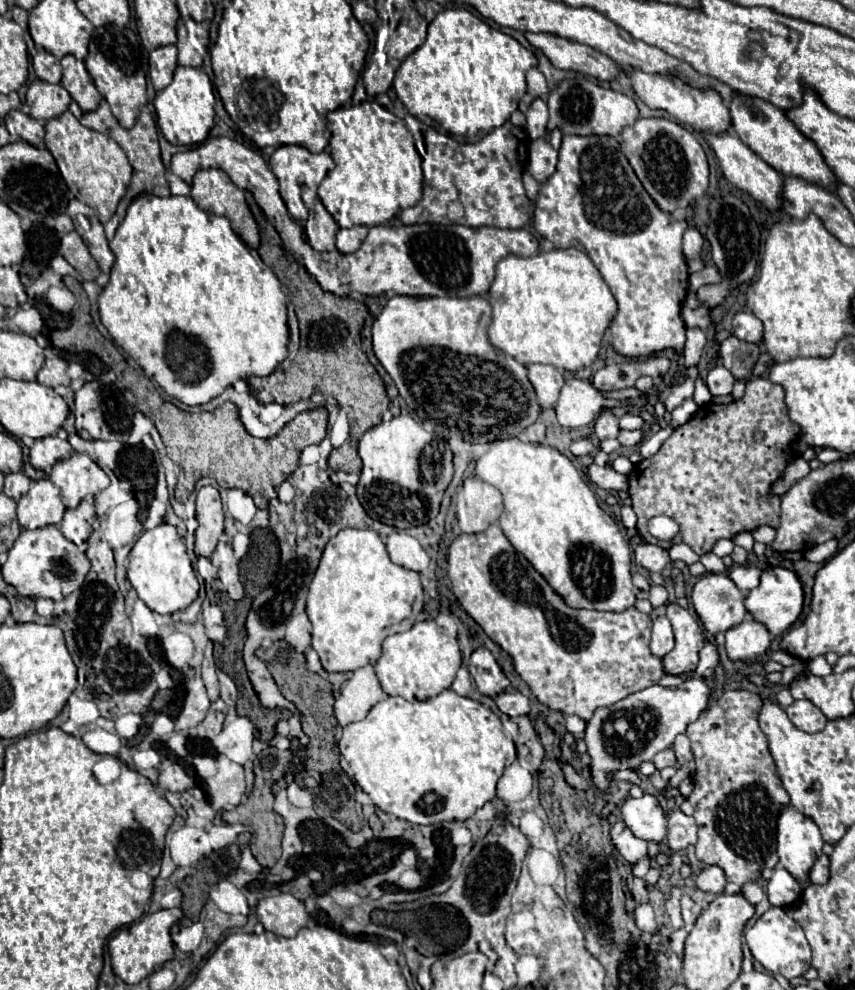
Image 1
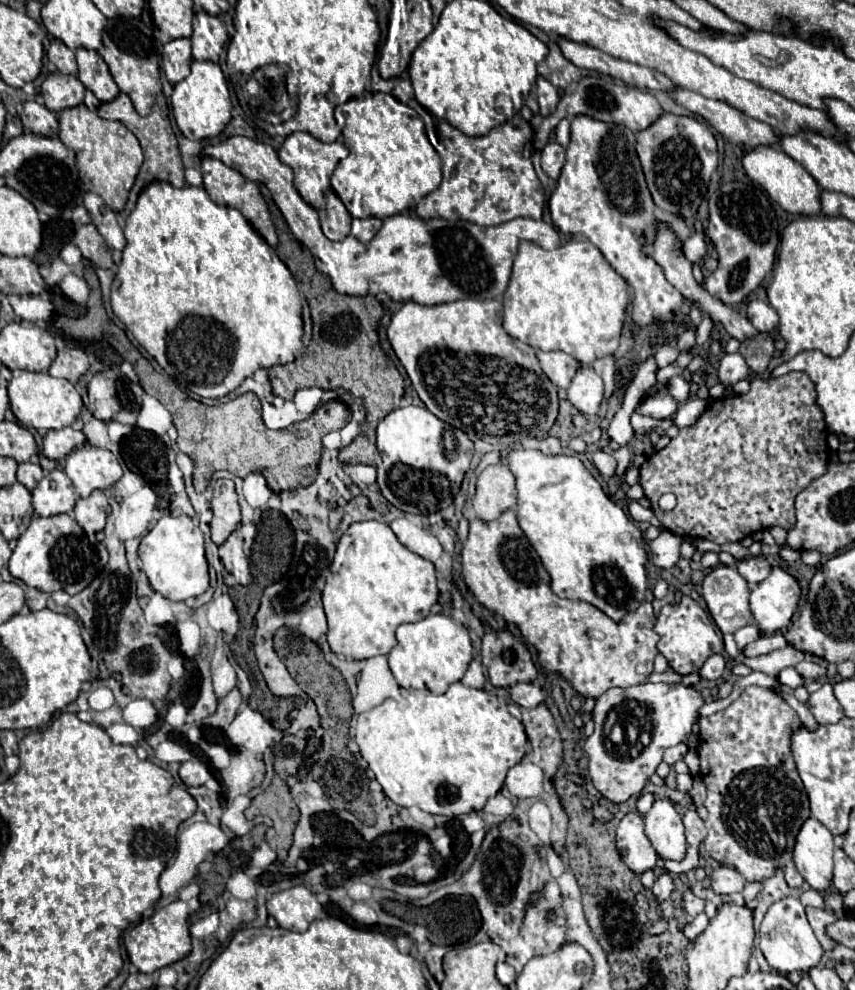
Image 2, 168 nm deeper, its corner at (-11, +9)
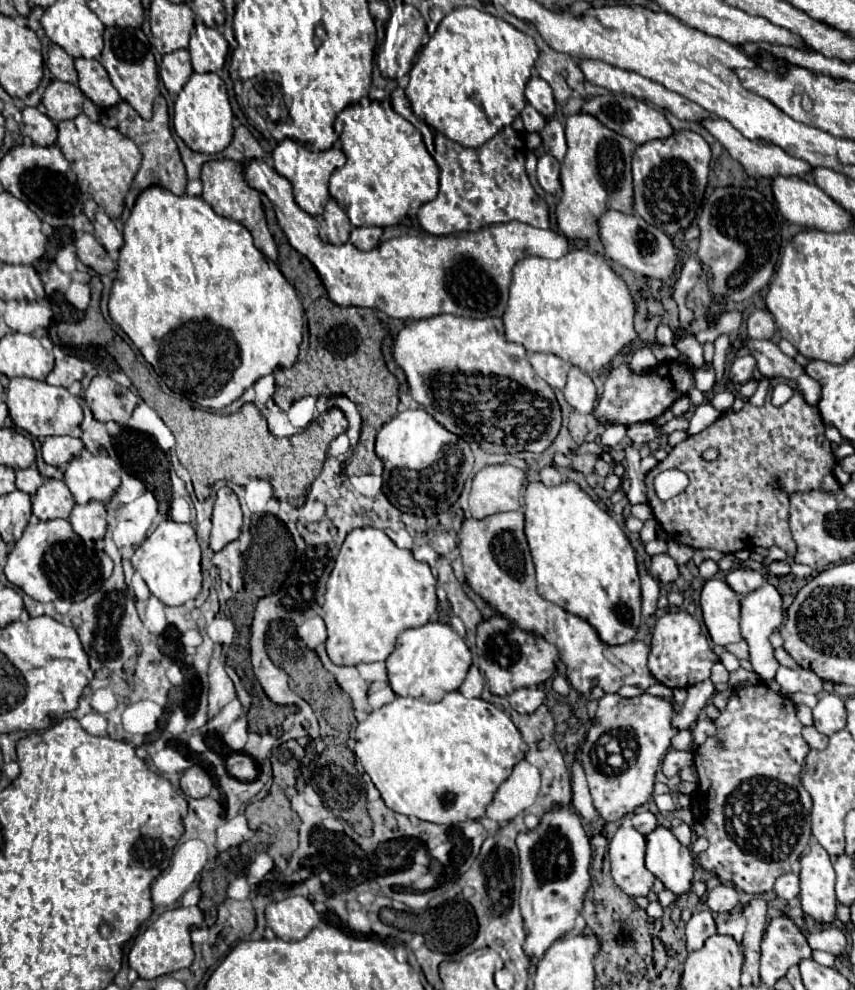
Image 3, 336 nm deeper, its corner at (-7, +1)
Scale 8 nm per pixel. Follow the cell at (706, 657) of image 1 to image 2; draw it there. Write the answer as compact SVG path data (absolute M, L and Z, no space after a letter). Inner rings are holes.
M711 655L711 659L707 659L707 663L703 663L701 667L701 677L705 679L719 679L725 671L725 657L723 655Z

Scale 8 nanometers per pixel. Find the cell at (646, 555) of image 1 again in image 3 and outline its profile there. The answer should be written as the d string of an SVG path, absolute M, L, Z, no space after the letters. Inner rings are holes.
M655 555L655 557L651 557L649 573L661 583L673 583L679 577L677 565L675 565L675 561L669 555Z

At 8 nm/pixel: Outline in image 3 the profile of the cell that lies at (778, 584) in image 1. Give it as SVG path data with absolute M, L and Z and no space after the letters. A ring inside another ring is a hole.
M765 583L763 587L755 589L753 593L745 595L741 599L741 637L747 641L749 645L749 653L751 653L751 665L753 671L765 681L771 683L775 679L775 671L779 669L779 661L773 655L773 647L769 643L769 635L781 625L783 621L783 601L779 591L771 585Z

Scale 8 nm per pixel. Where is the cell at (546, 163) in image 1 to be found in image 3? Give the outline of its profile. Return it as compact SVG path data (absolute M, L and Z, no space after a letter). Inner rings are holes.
M543 155L537 163L537 181L543 187L545 193L559 193L561 181L559 181L559 161L553 155Z

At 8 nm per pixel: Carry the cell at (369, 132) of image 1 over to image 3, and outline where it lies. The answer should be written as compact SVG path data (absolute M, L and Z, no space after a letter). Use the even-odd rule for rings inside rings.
M361 101L345 107L336 118L334 130L341 139L347 163L333 171L329 179L329 193L347 213L353 227L397 225L411 209L419 209L423 203L435 199L439 191L439 167L425 149L419 129L397 115L389 101Z

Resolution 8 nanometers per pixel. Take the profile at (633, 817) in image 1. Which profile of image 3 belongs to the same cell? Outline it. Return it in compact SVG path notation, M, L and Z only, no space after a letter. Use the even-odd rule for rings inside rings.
M659 825L647 837L647 869L677 897L691 891L693 883L693 855L683 847L671 829Z

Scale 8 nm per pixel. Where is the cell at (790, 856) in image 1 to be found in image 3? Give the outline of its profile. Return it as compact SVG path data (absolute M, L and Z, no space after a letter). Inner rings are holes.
M817 843L801 857L801 909L815 923L835 921L835 871L829 853Z

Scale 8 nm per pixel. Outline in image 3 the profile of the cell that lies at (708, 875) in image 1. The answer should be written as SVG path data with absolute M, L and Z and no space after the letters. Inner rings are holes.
M717 885L707 893L707 905L715 913L729 913L739 905L739 893L733 887Z

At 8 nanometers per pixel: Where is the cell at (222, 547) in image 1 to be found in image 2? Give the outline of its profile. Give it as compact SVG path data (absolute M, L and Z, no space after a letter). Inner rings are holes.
M233 531L229 535L229 539L219 547L219 557L225 565L225 569L241 583L241 585L249 585L251 583L251 575L249 575L249 559L243 553L243 537L239 535L239 531Z

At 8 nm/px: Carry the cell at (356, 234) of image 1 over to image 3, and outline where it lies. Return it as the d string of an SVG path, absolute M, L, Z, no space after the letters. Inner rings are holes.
M361 227L351 231L351 243L361 251L371 251L379 245L383 229L381 227Z

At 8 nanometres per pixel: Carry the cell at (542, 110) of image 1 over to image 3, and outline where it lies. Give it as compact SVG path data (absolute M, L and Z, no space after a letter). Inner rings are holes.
M531 77L527 81L525 87L525 99L543 115L543 117L551 117L555 113L555 99L553 99L553 91L551 87L547 87L545 79L539 77Z

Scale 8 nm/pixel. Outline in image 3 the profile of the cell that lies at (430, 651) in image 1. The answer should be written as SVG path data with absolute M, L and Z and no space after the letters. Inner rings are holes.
M427 623L417 629L407 629L399 635L395 651L387 657L389 685L397 695L411 695L425 701L441 701L445 693L457 691L471 667L471 651L445 623Z

